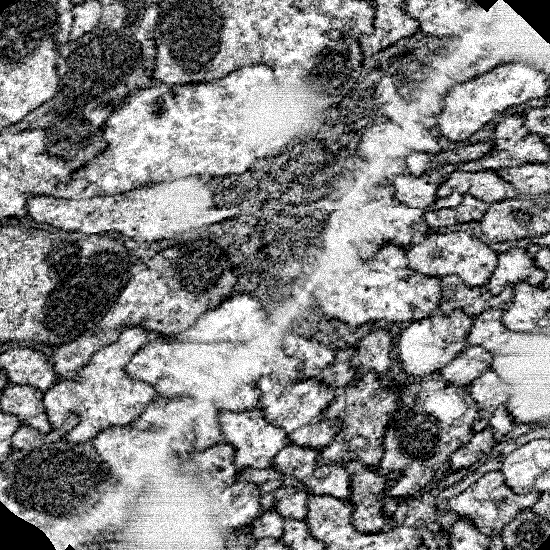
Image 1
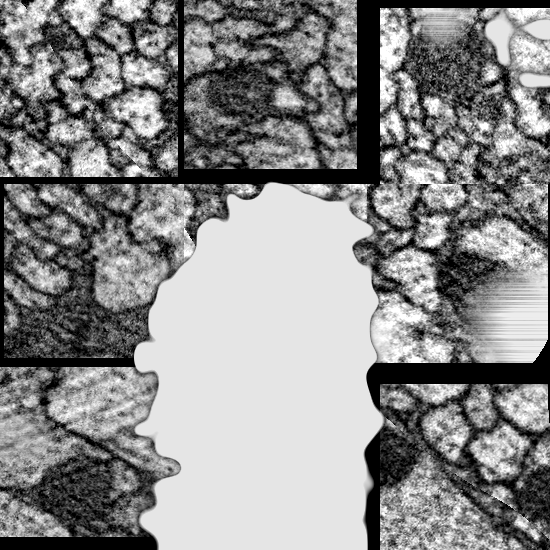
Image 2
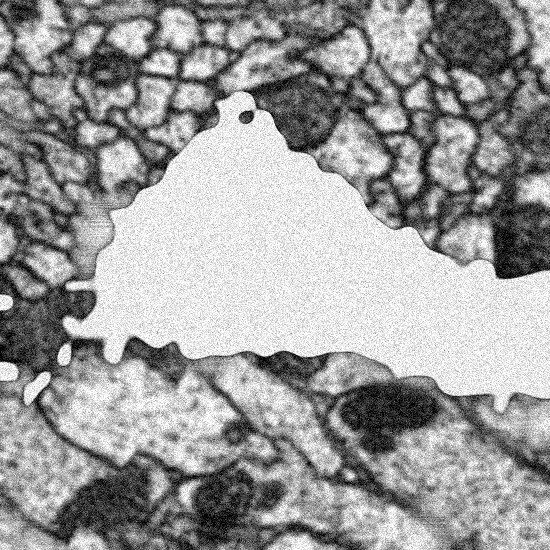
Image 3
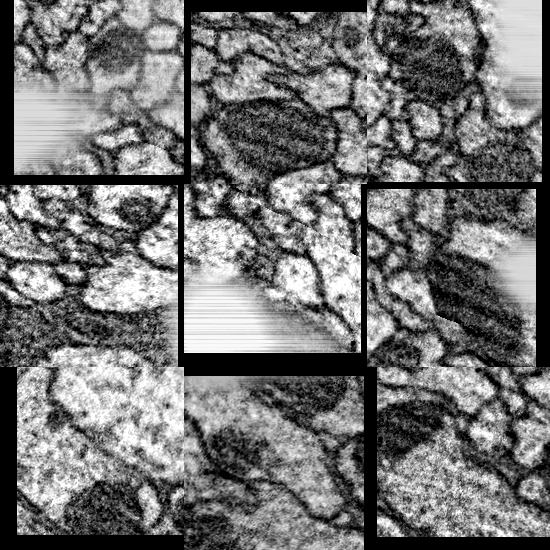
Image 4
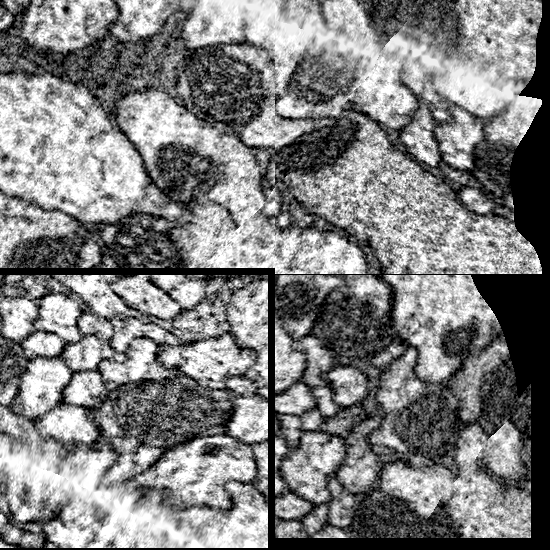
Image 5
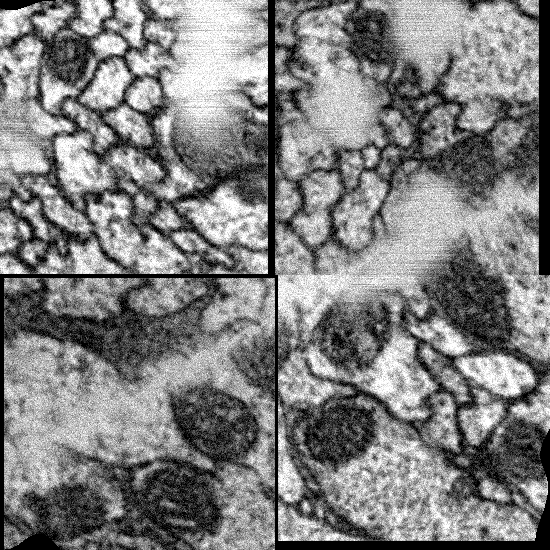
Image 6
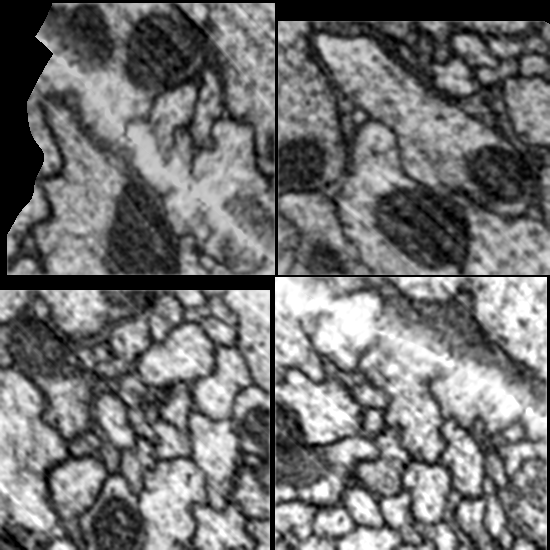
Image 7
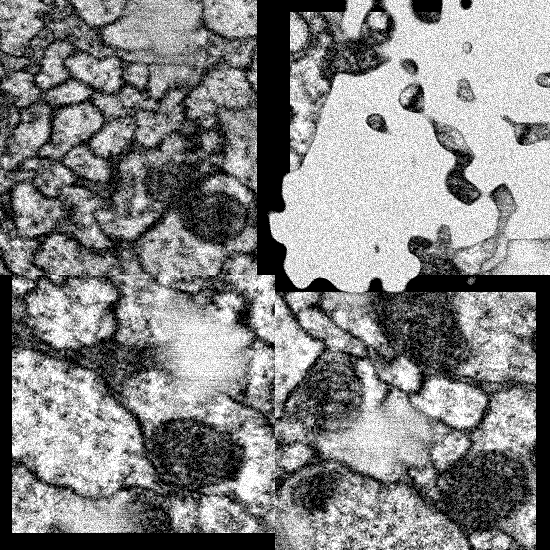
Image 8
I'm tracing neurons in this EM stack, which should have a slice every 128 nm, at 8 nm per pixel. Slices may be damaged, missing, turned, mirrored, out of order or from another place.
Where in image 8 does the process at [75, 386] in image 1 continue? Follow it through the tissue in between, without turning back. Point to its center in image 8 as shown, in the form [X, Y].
[337, 407]

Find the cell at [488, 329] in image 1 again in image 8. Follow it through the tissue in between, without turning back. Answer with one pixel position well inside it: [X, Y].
[74, 125]

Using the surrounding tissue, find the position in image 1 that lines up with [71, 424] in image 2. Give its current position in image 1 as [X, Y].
[252, 67]

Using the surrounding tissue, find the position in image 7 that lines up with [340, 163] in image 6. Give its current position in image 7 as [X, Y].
[175, 408]

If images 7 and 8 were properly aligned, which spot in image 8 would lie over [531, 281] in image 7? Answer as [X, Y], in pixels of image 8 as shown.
[76, 429]

